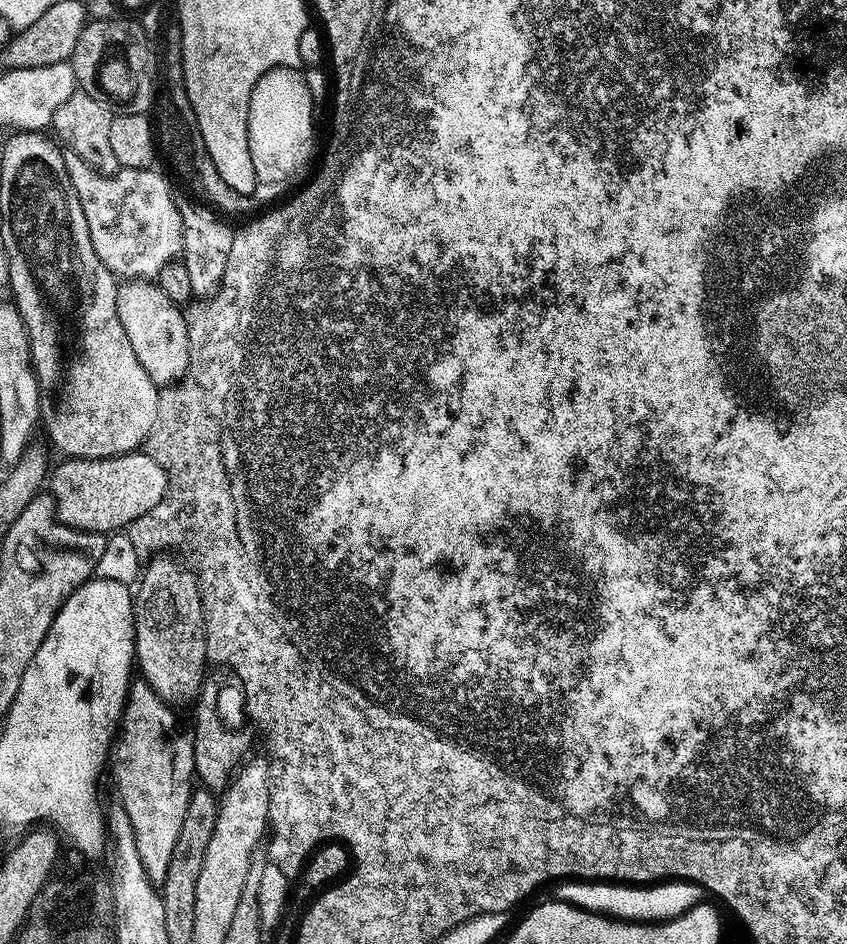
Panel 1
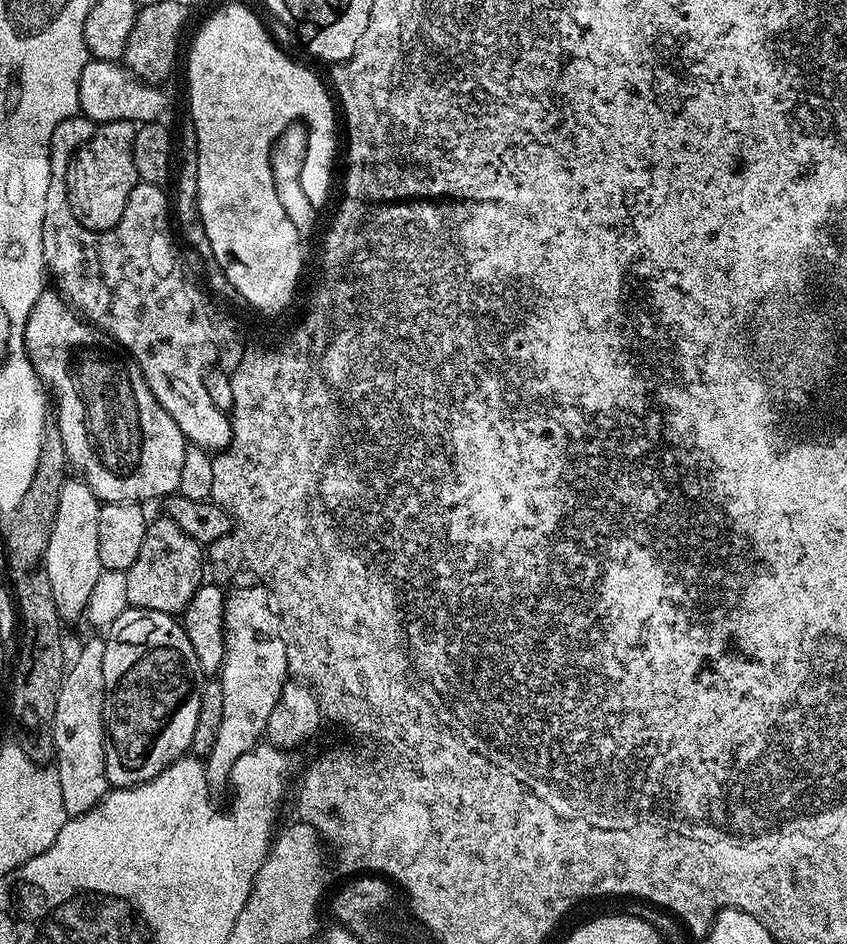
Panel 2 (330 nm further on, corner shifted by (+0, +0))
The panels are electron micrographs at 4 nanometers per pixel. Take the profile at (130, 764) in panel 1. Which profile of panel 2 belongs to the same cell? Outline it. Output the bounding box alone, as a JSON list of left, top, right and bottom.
[102,606,205,789]

